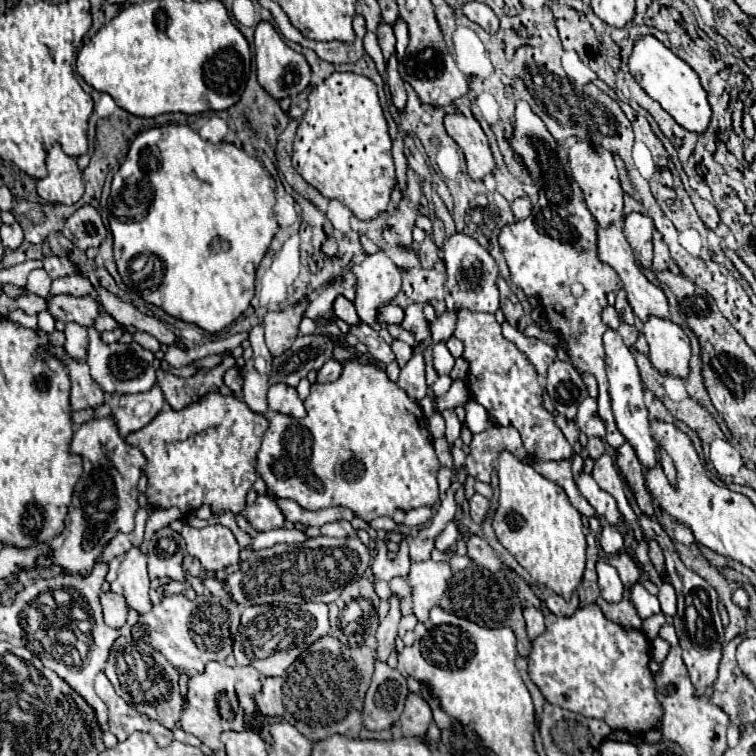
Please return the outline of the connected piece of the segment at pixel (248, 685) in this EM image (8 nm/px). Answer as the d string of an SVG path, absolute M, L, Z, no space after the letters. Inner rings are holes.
M212 662L204 668L202 674L192 676L188 684L188 704L182 712L182 728L202 740L212 750L224 750L220 742L220 734L227 730L242 731L244 722L244 710L238 706L238 694L236 688L246 688L246 698L252 698L256 690L260 690L260 674L252 666L226 666ZM230 678L230 684L228 684ZM196 702L196 704L194 704ZM242 718L242 720L240 720Z

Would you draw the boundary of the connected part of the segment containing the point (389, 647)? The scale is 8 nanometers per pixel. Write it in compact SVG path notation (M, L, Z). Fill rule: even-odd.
M394 594L390 596L390 612L386 614L384 620L380 620L380 626L376 630L376 656L380 660L386 660L388 654L394 650L394 638L398 636L398 622L400 622L400 598Z

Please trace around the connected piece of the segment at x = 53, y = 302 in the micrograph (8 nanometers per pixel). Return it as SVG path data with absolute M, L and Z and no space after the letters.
M60 294L60 296L50 296L50 308L48 312L62 322L78 322L84 328L94 326L96 316L102 312L100 302L96 300L96 296L82 296L82 298L74 298L68 294Z

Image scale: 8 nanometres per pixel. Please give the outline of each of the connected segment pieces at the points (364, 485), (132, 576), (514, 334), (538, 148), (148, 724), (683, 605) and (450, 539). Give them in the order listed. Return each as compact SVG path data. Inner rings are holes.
M348 362L336 382L312 384L304 406L306 418L300 420L270 410L266 414L270 428L266 430L262 448L258 450L256 472L276 498L294 500L304 510L344 506L354 510L354 514L366 522L380 516L392 516L396 508L408 512L438 502L436 472L440 462L432 448L428 420L422 414L420 404L410 400L384 370L376 370L370 364Z
M132 546L118 568L118 578L110 584L112 592L122 594L128 600L128 606L140 614L150 612L152 602L148 598L150 578L146 570L146 554L140 548Z
M508 322L502 324L502 334L506 340L514 342L530 358L530 362L536 366L536 372L540 376L544 376L548 366L556 360L556 351L553 346L538 340L538 338L526 338L520 330L512 328Z
M522 100L516 104L516 130L512 136L512 148L516 150L516 154L522 158L522 162L528 166L528 170L532 170L536 182L540 182L540 192L544 194L544 198L538 198L538 204L534 208L534 214L530 214L526 220L518 220L512 224L506 224L500 234L498 234L498 242L500 242L500 250L506 258L506 264L510 268L510 278L516 286L522 288L522 292L526 296L536 296L542 302L544 314L550 322L550 326L560 334L560 338L566 344L568 356L572 360L572 364L578 368L580 374L592 374L598 380L598 416L602 418L604 426L606 426L606 442L612 448L618 448L624 444L624 436L620 436L620 432L616 432L616 424L612 420L612 408L608 404L608 382L604 376L604 346L602 346L602 334L608 330L608 326L602 322L602 310L608 306L606 302L606 294L614 292L620 288L620 278L618 274L604 262L600 262L598 258L598 246L596 246L596 220L590 214L586 202L584 202L584 194L580 190L580 186L572 180L568 162L564 164L564 160L558 156L558 144L556 140L550 136L550 132L546 130L544 122L540 120L540 116L536 116L530 106Z
M100 672L96 676L96 694L106 702L108 710L110 710L110 732L118 738L118 742L124 742L132 732L142 730L154 736L154 740L164 748L174 740L174 734L164 728L160 722L148 718L146 714L140 714L134 706L126 704L112 688L110 680L104 676L104 672Z
M640 514L638 520L640 520L640 526L642 526L646 538L648 540L654 538L660 544L662 552L664 552L666 572L668 572L670 584L676 588L676 596L678 596L678 612L674 616L674 628L676 628L680 646L684 650L684 662L688 666L692 682L696 684L698 692L704 692L704 688L708 688L716 680L720 658L722 658L722 634L724 634L724 628L720 624L720 614L712 612L712 610L718 610L716 590L704 578L700 578L696 572L688 570L682 564L682 560L676 554L676 548L674 548L672 540L666 536L666 532L658 524L658 520L654 520L654 518L646 516L646 514Z
M450 522L450 524L446 526L446 530L436 538L436 548L438 548L438 550L446 550L446 548L458 544L460 540L462 540L462 534L460 534L458 526L456 526L454 522Z

